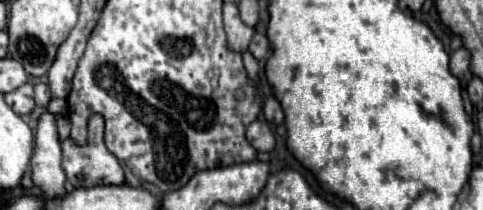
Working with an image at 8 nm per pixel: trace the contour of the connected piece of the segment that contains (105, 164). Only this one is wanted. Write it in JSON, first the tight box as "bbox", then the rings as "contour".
{"bbox":[62,115,124,189],"contour":[[[92,115],[88,123],[88,141],[86,145],[78,145],[72,139],[66,139],[62,143],[64,149],[64,161],[62,167],[66,171],[68,181],[80,189],[80,187],[96,187],[96,185],[122,185],[124,183],[124,171],[118,163],[118,159],[106,149],[104,145],[104,121],[100,115]]]}

